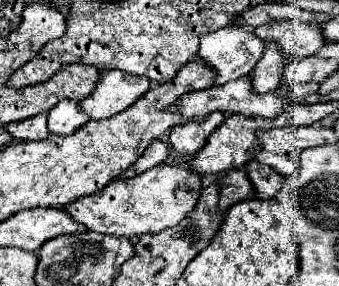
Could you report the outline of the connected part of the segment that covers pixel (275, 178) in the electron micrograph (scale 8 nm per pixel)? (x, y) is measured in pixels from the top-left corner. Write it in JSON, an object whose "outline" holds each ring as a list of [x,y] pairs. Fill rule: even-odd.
{"outline":[[[255,159],[245,165],[245,173],[247,173],[249,181],[253,183],[255,197],[259,197],[259,199],[275,197],[275,193],[285,183],[285,179],[279,173],[275,173],[269,165],[263,165],[263,163],[255,161]]]}

